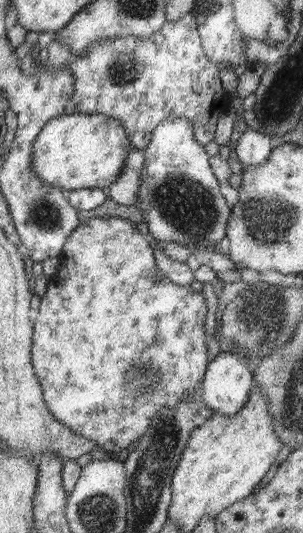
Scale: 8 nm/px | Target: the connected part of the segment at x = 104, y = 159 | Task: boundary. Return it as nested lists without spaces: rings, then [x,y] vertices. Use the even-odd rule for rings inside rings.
[[[67,113],[53,117],[39,133],[31,149],[33,172],[51,186],[64,191],[103,189],[121,175],[132,150],[127,131],[119,120],[103,114]]]

